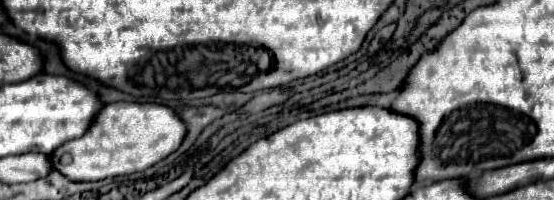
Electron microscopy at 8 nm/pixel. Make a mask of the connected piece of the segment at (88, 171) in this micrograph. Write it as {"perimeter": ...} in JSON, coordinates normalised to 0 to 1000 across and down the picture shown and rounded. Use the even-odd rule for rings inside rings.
{"perimeter":[[[202,510],[184,540],[162,650],[97,760],[97,840],[137,910],[256,860],[318,760],[336,690],[336,620],[314,540],[282,510]]]}

